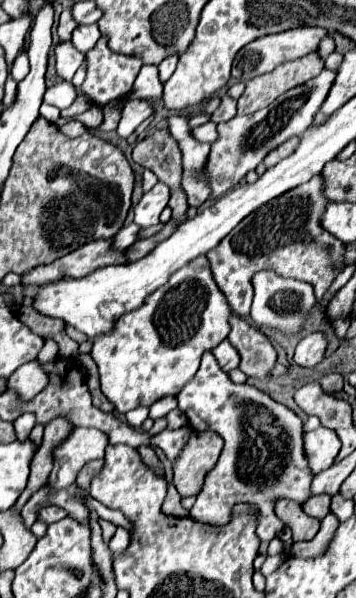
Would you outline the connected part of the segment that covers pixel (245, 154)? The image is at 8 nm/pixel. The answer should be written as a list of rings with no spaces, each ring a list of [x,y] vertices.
[[[323,68],[317,78],[311,78],[309,82],[291,88],[267,108],[251,116],[235,116],[233,120],[219,124],[219,140],[211,144],[211,154],[205,170],[209,184],[213,188],[211,198],[219,198],[221,194],[235,188],[249,170],[257,168],[257,164],[265,158],[269,150],[277,148],[281,142],[285,142],[291,136],[301,136],[313,124],[313,118],[321,108],[321,104],[325,102],[333,80],[335,80],[335,72]]]

